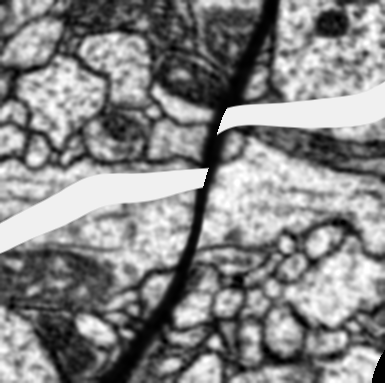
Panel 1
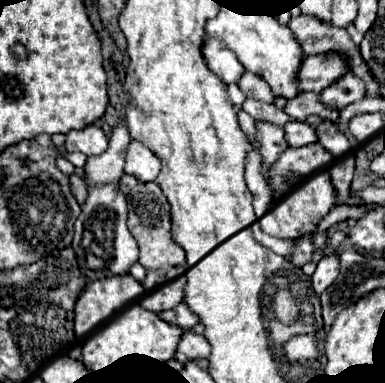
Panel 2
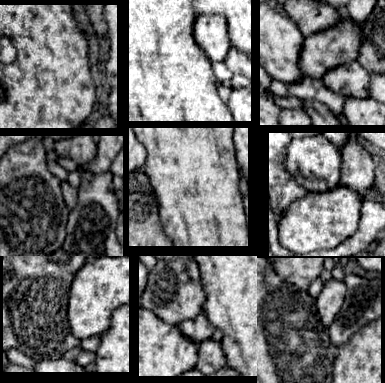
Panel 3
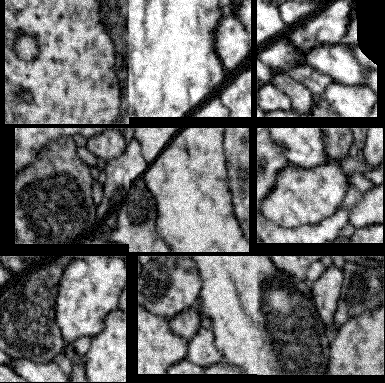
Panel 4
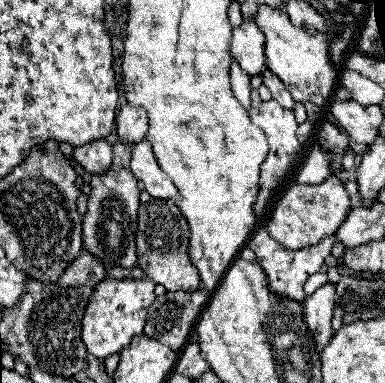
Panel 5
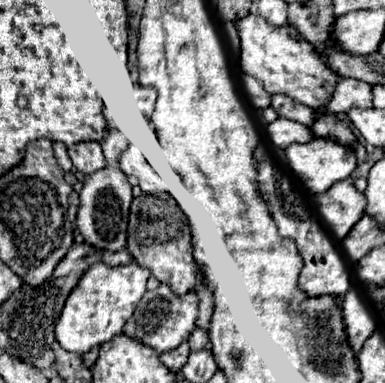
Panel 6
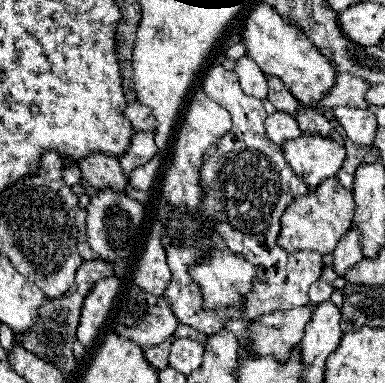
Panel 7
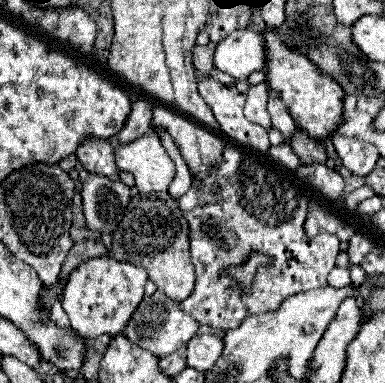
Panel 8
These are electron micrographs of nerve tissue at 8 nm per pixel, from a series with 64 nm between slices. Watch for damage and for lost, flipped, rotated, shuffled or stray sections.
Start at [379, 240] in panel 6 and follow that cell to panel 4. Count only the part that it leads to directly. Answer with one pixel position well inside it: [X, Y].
[376, 209]

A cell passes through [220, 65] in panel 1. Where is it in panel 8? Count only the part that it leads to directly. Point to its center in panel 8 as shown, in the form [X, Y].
[31, 212]

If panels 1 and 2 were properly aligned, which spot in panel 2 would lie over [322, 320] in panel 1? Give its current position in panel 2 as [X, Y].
[286, 46]

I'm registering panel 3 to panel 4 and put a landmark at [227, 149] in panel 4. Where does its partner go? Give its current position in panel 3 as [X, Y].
[237, 156]

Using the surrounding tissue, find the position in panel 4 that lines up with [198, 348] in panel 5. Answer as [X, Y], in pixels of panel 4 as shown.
[212, 335]

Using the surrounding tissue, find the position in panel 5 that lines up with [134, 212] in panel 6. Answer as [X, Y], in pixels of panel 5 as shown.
[140, 225]

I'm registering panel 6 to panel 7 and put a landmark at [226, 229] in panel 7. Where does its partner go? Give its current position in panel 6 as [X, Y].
[275, 220]

